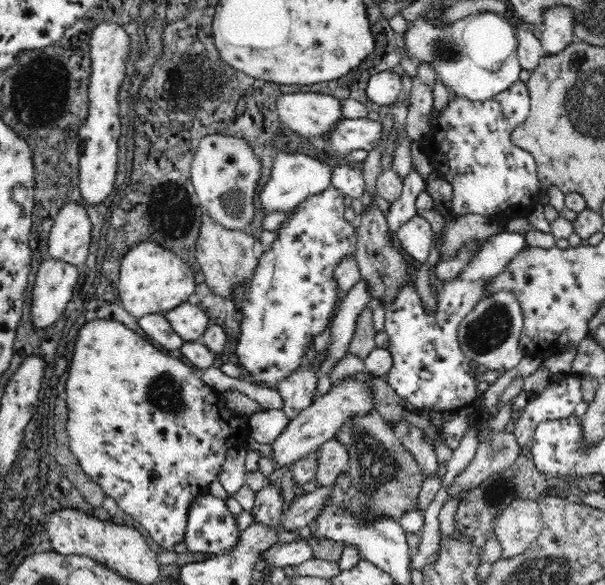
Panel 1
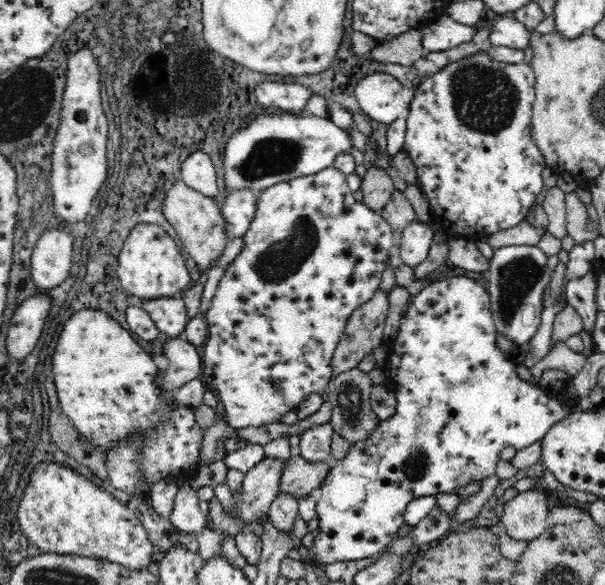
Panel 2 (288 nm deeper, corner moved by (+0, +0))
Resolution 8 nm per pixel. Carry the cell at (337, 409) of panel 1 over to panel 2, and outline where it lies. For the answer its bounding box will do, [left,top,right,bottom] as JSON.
[232,458,288,524]

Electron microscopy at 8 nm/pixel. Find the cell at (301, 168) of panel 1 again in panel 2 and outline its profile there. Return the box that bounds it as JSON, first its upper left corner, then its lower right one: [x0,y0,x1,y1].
[222,188,260,242]

